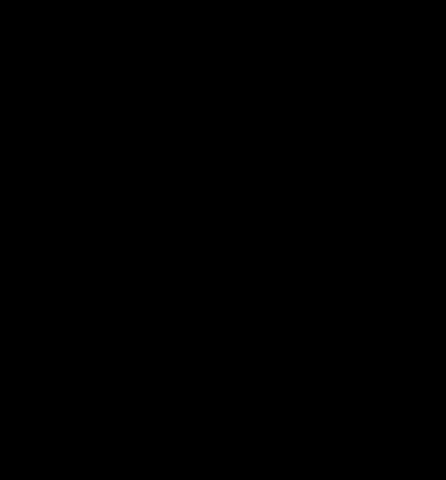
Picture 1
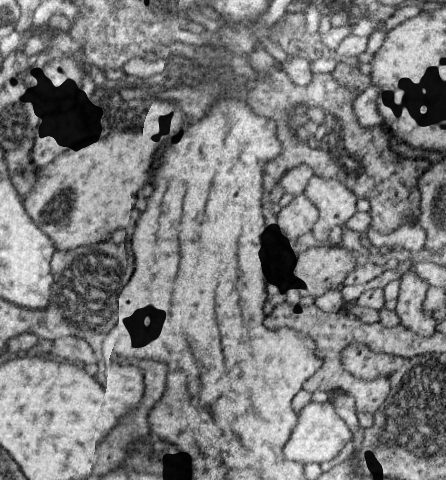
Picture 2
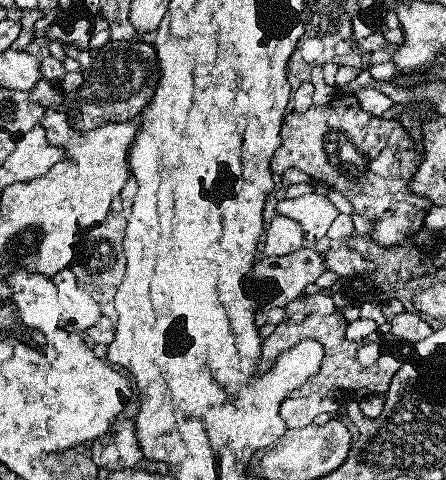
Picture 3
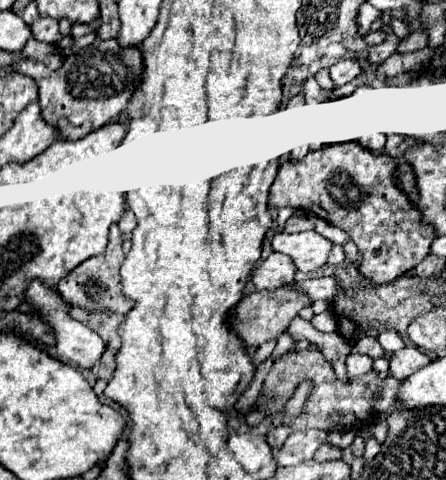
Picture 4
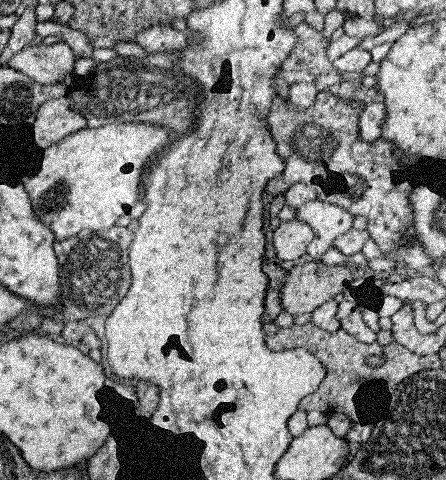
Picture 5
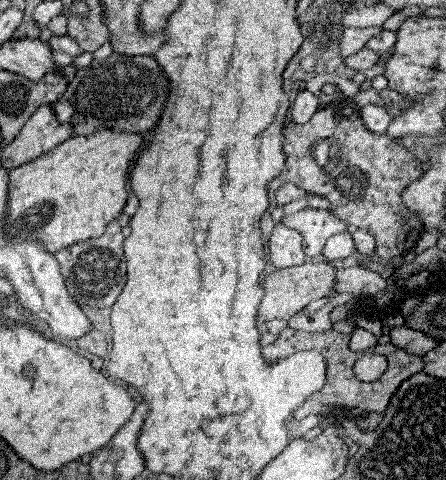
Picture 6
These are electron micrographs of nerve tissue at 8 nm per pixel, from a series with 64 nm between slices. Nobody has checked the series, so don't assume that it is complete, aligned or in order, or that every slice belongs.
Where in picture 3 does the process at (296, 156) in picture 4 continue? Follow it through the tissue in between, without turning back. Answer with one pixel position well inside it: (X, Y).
(303, 98)

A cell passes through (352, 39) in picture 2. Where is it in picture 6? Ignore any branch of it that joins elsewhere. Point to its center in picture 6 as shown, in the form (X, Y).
(365, 60)

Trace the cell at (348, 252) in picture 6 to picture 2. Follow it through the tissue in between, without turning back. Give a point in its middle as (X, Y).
(360, 223)

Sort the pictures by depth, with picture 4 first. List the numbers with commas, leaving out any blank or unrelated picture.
4, 3, 6, 5, 2

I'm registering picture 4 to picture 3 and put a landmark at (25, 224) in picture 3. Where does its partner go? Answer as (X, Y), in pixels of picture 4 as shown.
(29, 218)

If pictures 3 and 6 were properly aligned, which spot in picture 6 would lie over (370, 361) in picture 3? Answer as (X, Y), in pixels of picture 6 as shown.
(367, 377)

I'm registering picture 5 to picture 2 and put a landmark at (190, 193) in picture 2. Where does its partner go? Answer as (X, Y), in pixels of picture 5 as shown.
(188, 209)

